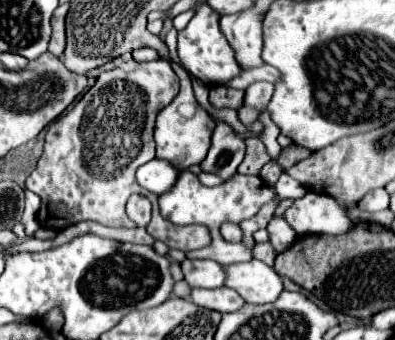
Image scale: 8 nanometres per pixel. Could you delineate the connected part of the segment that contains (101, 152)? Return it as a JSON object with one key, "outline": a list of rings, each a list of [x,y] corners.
{"outline":[[[165,57],[149,63],[131,59],[117,69],[103,71],[83,99],[49,125],[43,155],[27,177],[27,189],[41,197],[41,209],[37,213],[39,225],[61,231],[91,219],[109,227],[135,227],[125,213],[125,203],[129,195],[141,193],[153,203],[153,217],[147,225],[149,235],[167,243],[169,249],[181,249],[185,253],[211,245],[211,235],[205,225],[181,227],[163,219],[157,207],[157,195],[141,189],[135,181],[137,167],[155,159],[153,127],[157,113],[177,93],[179,77]]]}

